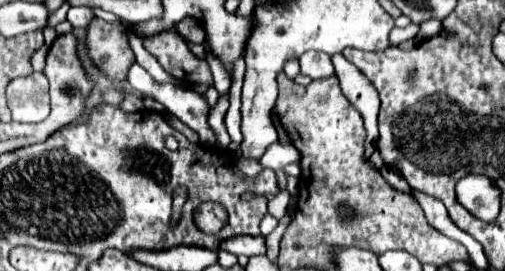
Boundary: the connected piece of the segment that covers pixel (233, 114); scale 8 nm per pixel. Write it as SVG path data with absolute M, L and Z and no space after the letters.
M243 59L235 65L235 83L231 87L231 109L227 111L227 117L225 117L225 125L227 125L227 133L231 137L233 143L241 143L243 137L241 137L241 113L239 113L239 107L241 107L241 101L239 101L239 95L241 95L241 79L243 79Z

